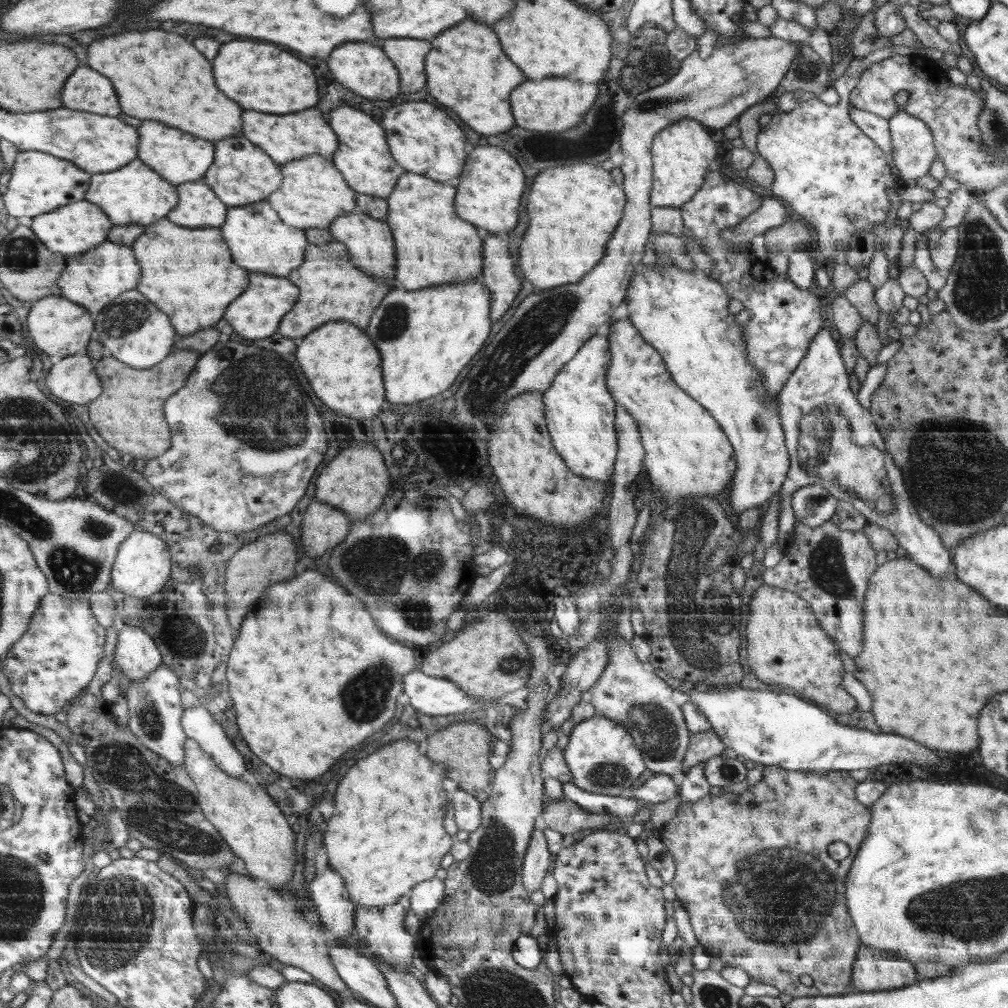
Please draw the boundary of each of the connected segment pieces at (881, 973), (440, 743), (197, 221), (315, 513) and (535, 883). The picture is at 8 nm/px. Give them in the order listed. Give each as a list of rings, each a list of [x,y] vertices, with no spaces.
[[[862,946],[852,973],[852,986],[860,992],[894,990],[917,983],[915,966],[907,959]]]
[[[478,722],[452,724],[430,737],[426,755],[434,763],[444,763],[444,767],[448,767],[448,779],[458,783],[460,789],[476,796],[478,792],[484,791],[484,786],[490,784],[490,772],[493,770],[488,764],[488,738],[488,728]]]
[[[205,180],[187,182],[178,187],[181,201],[168,216],[172,222],[192,228],[226,224],[231,207]]]
[[[316,500],[303,514],[301,522],[301,546],[310,558],[330,552],[347,537],[352,526],[348,515],[335,506]]]
[[[537,826],[527,848],[526,860],[523,862],[523,883],[529,894],[540,890],[540,882],[550,870],[548,849],[547,838]]]

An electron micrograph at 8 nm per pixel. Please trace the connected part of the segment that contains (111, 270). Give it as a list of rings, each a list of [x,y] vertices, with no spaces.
[[[111,239],[106,241],[94,250],[88,251],[88,253],[75,257],[67,257],[69,261],[68,269],[64,272],[62,278],[58,282],[58,285],[62,288],[62,295],[64,298],[68,298],[80,305],[85,306],[97,320],[100,317],[100,313],[103,312],[108,305],[115,302],[120,296],[128,293],[129,291],[139,288],[142,278],[142,266],[140,265],[138,256],[133,246],[126,244],[118,244]]]

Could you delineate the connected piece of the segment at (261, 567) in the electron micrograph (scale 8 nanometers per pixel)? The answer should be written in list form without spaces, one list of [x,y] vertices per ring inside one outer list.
[[[285,532],[267,534],[242,547],[240,554],[235,554],[230,562],[227,580],[228,608],[230,608],[228,616],[235,632],[240,630],[242,620],[254,612],[254,606],[264,596],[266,588],[294,578],[294,568],[298,568],[296,560],[298,560],[299,547],[294,546],[292,540],[294,540],[292,536]]]

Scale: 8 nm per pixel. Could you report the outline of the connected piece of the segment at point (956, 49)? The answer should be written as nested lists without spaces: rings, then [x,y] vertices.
[[[901,4],[898,12],[905,18],[907,28],[914,31],[916,38],[922,42],[924,47],[934,47],[943,53],[950,50],[950,52],[954,52],[958,57],[962,55],[960,45],[957,42],[953,43],[942,38],[938,34],[937,28],[931,26],[920,16],[917,6]]]

